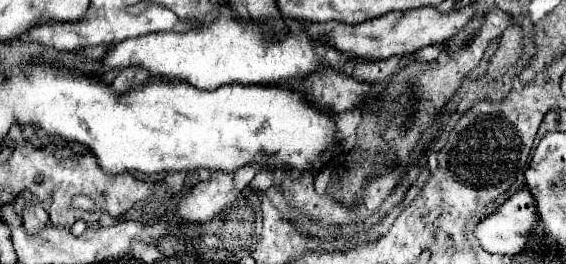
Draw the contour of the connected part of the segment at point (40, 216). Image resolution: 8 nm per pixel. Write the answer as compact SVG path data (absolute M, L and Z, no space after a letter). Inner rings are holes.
M34 201L34 203L30 203L28 207L26 207L26 211L24 211L24 229L26 229L26 233L30 233L30 235L34 235L36 231L40 231L40 229L44 229L44 225L48 223L48 213L46 213L46 209L42 207L42 203L38 203L38 201Z

